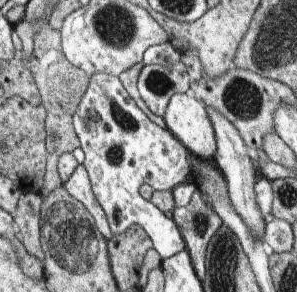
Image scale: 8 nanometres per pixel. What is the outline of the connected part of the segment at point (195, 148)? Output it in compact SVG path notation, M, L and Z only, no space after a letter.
M185 93L172 96L164 121L167 130L198 160L212 162L217 152L215 131L207 108Z

